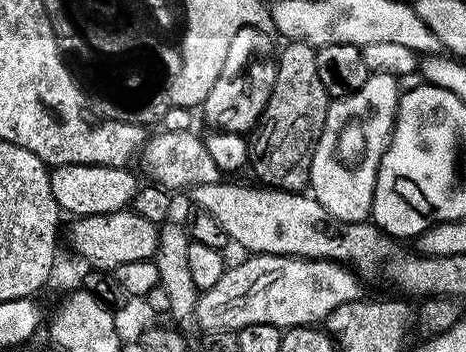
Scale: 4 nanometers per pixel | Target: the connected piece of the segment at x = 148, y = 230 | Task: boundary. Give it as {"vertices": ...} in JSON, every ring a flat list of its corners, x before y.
{"vertices":[[128,207,109,215,85,215,70,222,71,230,66,230,65,241,81,260,95,271,113,271,121,263,141,263,154,258,159,246,160,226]]}

